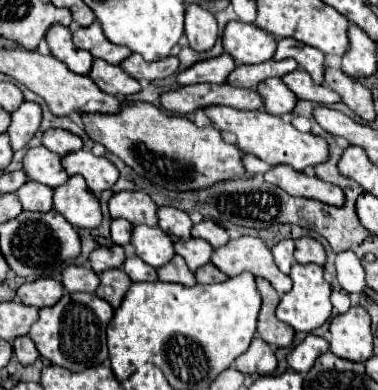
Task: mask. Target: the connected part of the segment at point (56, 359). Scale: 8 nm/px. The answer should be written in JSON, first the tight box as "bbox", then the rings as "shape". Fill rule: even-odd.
{"bbox":[28,293,114,371],"shape":[[[64,293],[56,305],[40,309],[40,317],[30,327],[28,335],[36,343],[40,355],[50,363],[66,367],[70,371],[84,371],[108,359],[106,325],[112,315],[114,309],[94,293]]]}

